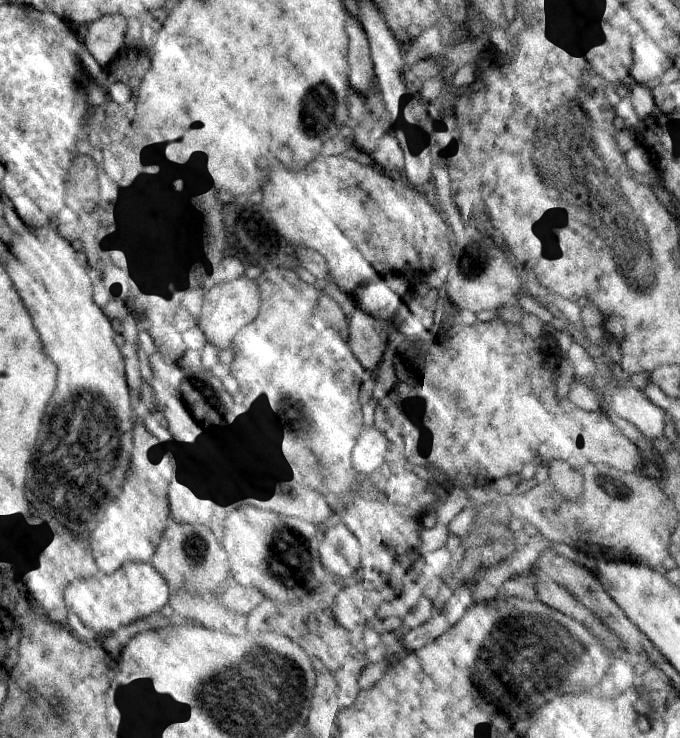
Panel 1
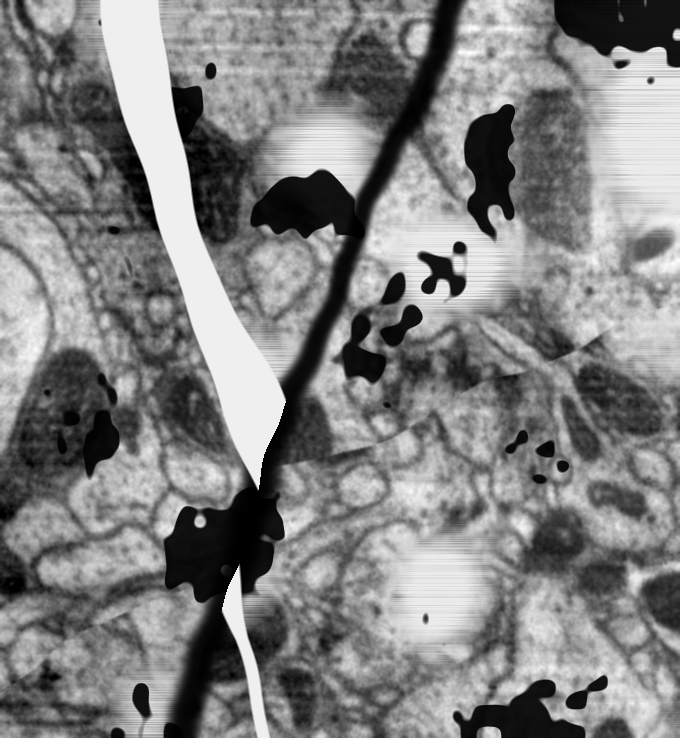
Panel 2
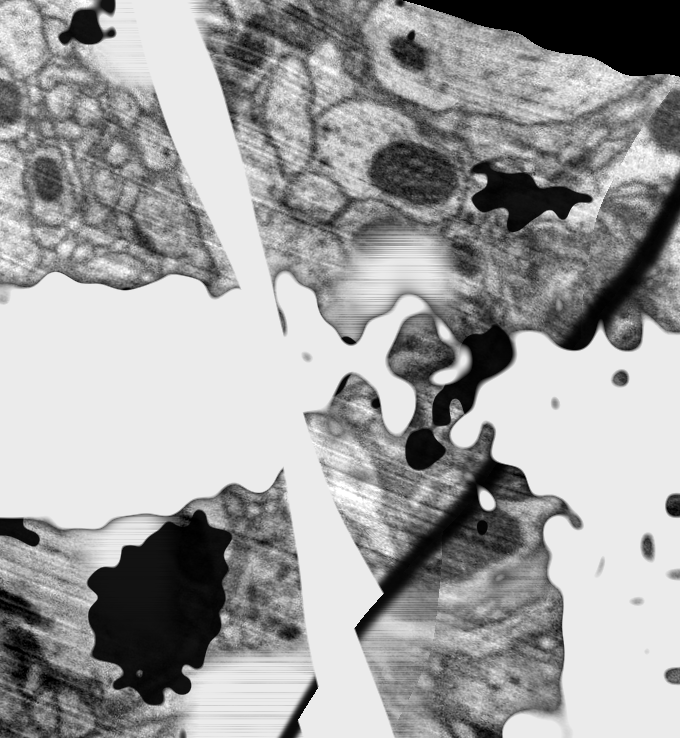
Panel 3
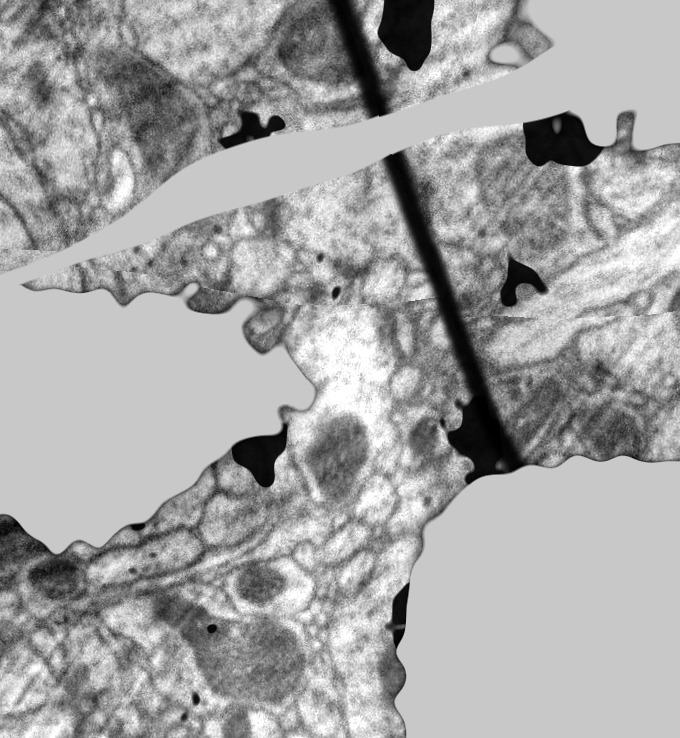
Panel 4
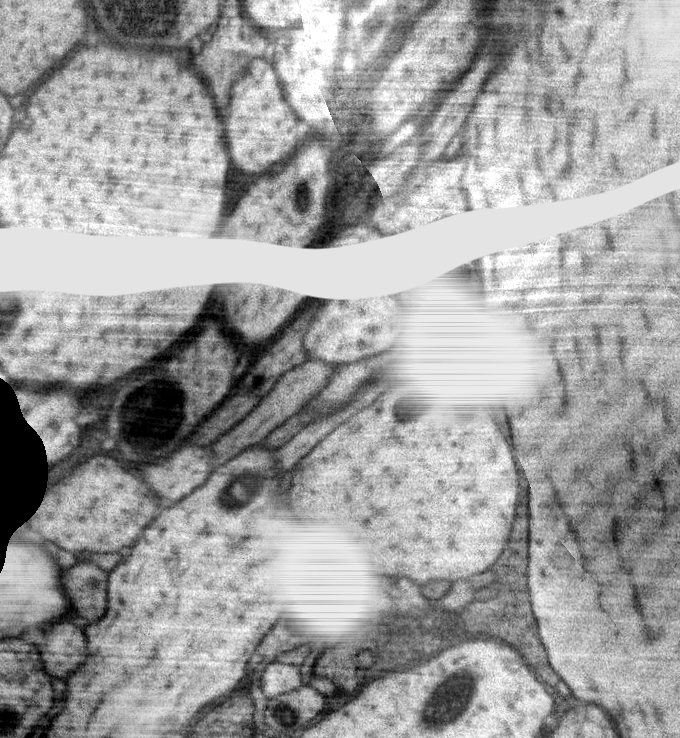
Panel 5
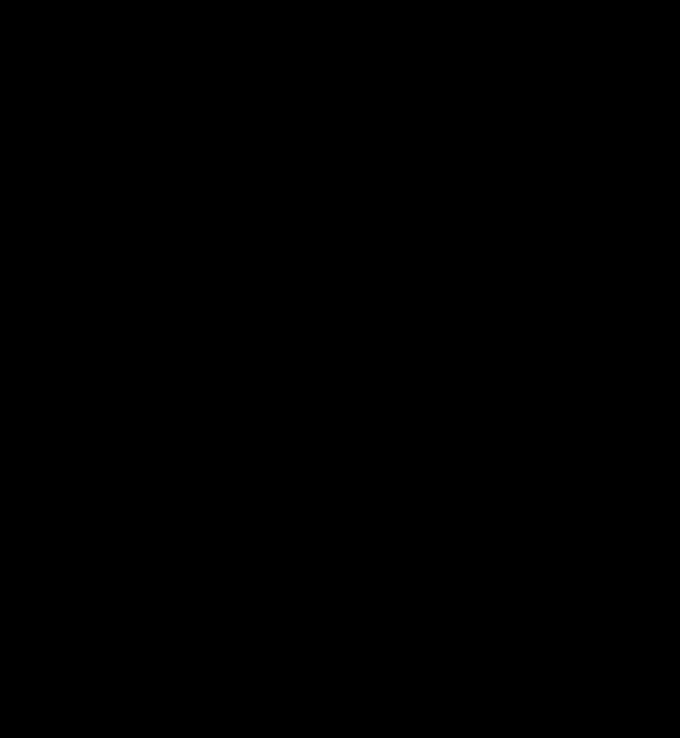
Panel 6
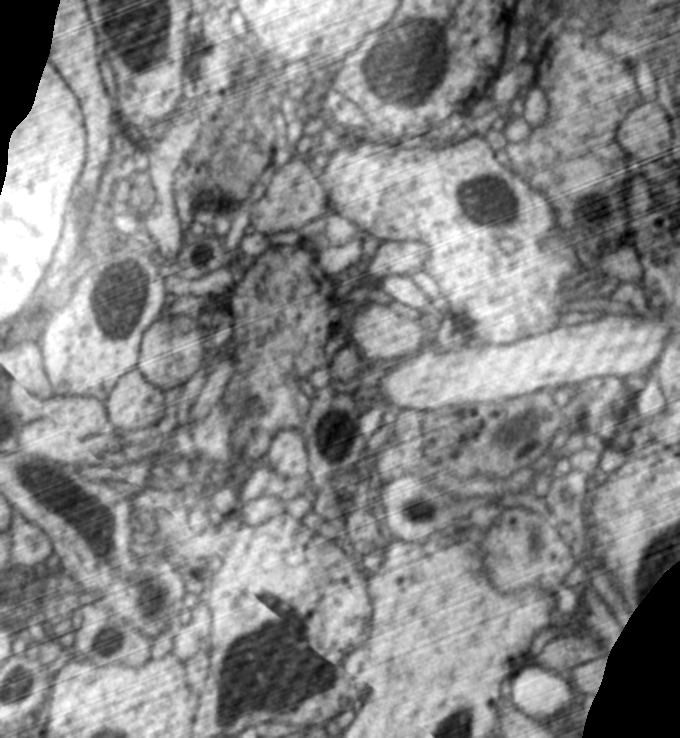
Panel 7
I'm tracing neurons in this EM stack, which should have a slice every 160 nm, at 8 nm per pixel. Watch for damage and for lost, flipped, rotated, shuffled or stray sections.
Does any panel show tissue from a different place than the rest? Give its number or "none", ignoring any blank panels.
5

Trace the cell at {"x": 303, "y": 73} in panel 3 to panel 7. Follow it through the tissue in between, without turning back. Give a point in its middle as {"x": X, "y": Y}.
{"x": 66, "y": 419}

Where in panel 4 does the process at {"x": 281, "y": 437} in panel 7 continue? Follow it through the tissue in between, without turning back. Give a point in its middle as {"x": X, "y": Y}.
{"x": 375, "y": 502}

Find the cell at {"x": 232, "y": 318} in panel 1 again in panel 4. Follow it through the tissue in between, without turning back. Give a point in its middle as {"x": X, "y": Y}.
{"x": 259, "y": 267}

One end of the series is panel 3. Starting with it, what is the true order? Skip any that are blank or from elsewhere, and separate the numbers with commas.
3, 7, 4, 2, 1

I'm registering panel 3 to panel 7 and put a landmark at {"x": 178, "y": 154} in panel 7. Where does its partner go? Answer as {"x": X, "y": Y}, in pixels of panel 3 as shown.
{"x": 556, "y": 225}

